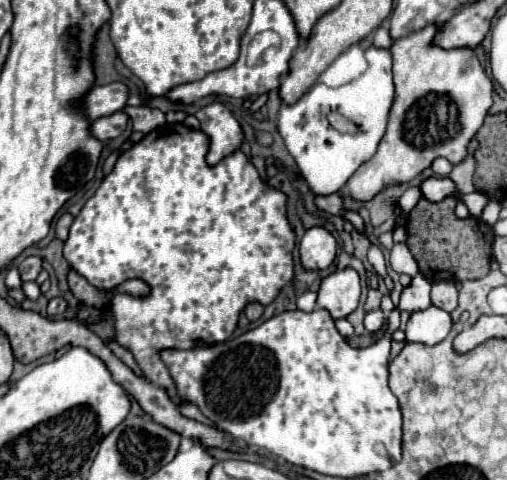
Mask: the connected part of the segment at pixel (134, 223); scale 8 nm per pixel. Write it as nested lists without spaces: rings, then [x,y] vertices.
[[[164,124],[152,130],[120,154],[112,172],[104,176],[94,196],[86,200],[74,218],[74,226],[70,226],[68,240],[64,242],[64,258],[68,264],[102,292],[130,278],[140,278],[150,286],[148,296],[114,294],[112,308],[80,304],[76,314],[78,322],[86,326],[110,320],[116,342],[132,352],[146,378],[156,378],[156,386],[164,386],[166,390],[174,390],[176,384],[160,360],[164,348],[192,350],[198,342],[216,344],[228,340],[248,304],[258,302],[268,306],[280,290],[294,280],[292,250],[296,232],[288,222],[286,194],[266,184],[240,150],[216,166],[206,164],[206,152],[208,138],[200,130],[184,124]]]

